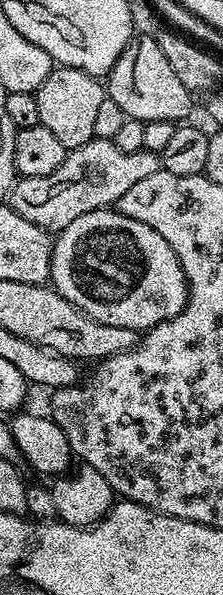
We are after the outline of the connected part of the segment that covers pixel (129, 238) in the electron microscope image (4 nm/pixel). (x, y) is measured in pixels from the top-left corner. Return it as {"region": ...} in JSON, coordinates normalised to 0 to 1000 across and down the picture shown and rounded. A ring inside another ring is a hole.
{"region":[[[520,351],[372,358],[372,365],[336,365],[300,385],[251,390],[215,474],[390,533],[462,546],[552,546],[552,553],[619,560],[785,533],[848,503],[848,474],[830,471],[803,432],[785,432],[785,418],[767,418],[677,378],[641,378],[641,371],[570,365]]]}

